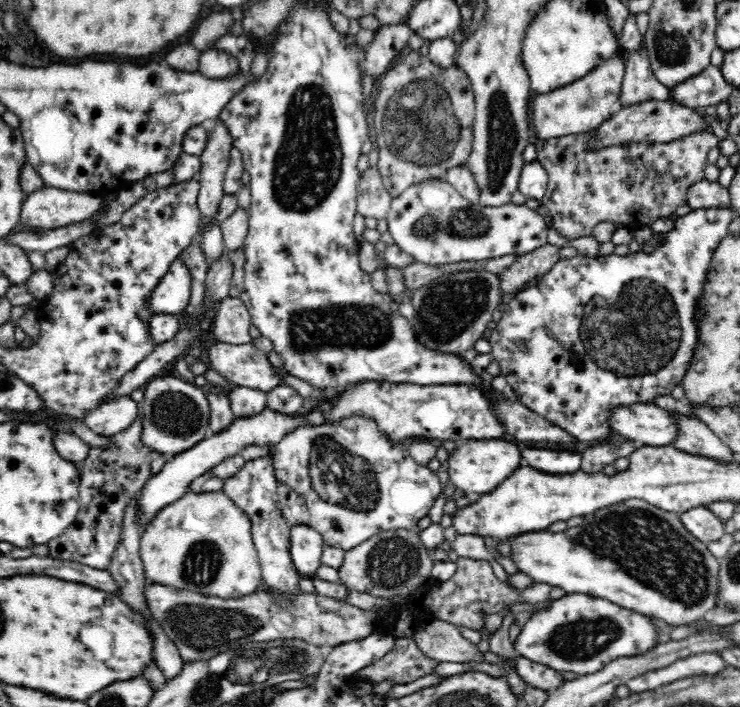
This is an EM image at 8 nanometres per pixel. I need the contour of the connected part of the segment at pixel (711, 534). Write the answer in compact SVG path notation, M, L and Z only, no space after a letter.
M696 507L683 512L680 515L680 521L700 542L714 542L724 535L724 524L720 523L720 520L707 507Z

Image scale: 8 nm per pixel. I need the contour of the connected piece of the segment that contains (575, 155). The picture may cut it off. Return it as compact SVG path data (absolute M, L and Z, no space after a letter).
M700 129L676 140L650 145L648 142L624 142L618 146L587 150L589 133L549 138L539 142L536 162L547 172L547 192L541 199L549 210L548 225L565 240L592 235L599 222L612 221L636 228L651 225L657 218L671 217L686 202L686 192L694 182L706 178L706 154L718 145L719 139L711 129Z

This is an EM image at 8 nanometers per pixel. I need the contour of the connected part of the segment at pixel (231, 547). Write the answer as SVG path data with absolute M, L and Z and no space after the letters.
M191 490L170 506L162 508L156 516L140 538L140 557L149 583L215 597L242 597L264 587L251 519L223 490L199 493Z

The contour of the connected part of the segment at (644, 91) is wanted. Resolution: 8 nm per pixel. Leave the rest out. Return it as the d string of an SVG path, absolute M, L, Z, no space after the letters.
M644 43L637 50L630 51L623 63L625 75L621 84L621 100L624 106L650 99L671 99L670 88L663 85L652 72Z

